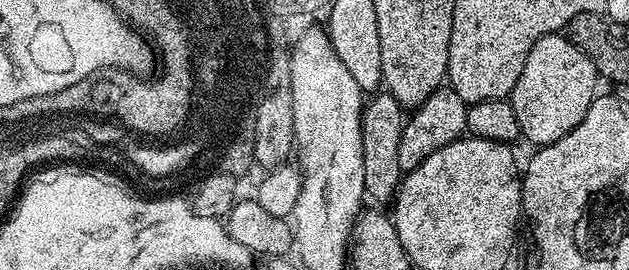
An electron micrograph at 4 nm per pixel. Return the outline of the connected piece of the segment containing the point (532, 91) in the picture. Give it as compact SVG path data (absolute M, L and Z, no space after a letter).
M564 34L545 35L527 53L527 65L523 65L523 73L519 73L519 81L515 81L515 89L511 96L515 121L519 121L524 142L533 143L534 148L546 147L549 143L559 141L559 137L567 137L583 117L587 117L587 109L591 109L591 101L598 94L597 79L599 72L595 64Z

